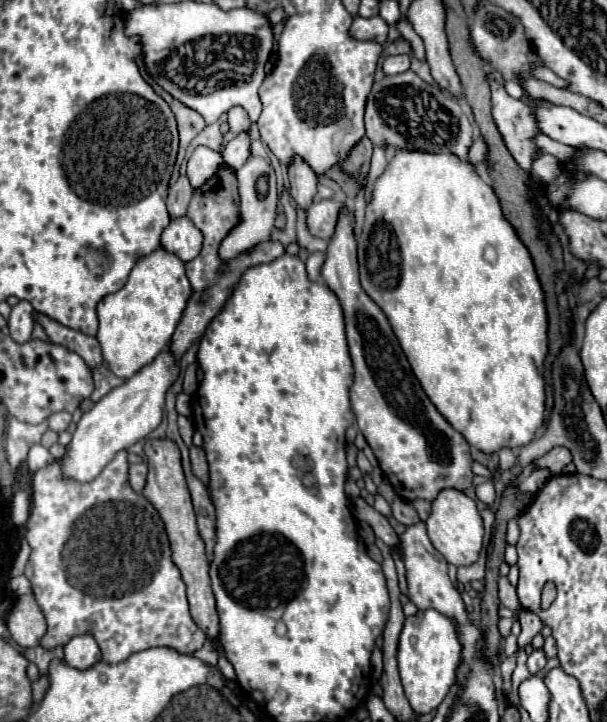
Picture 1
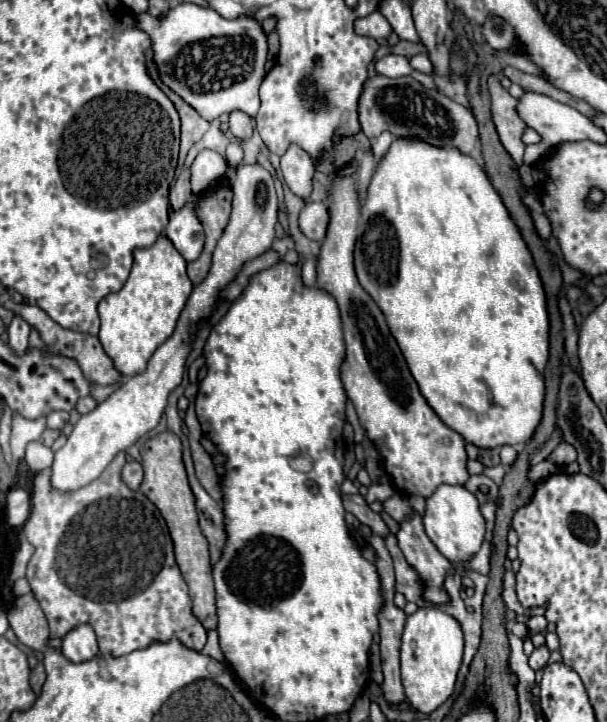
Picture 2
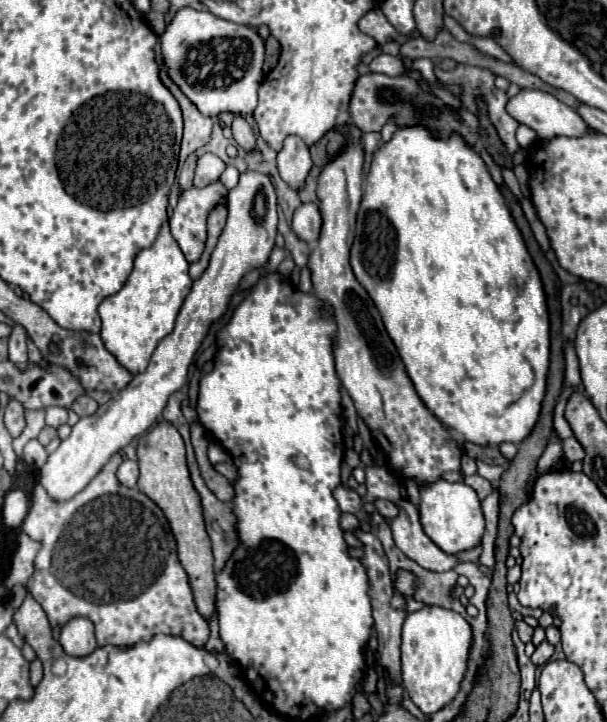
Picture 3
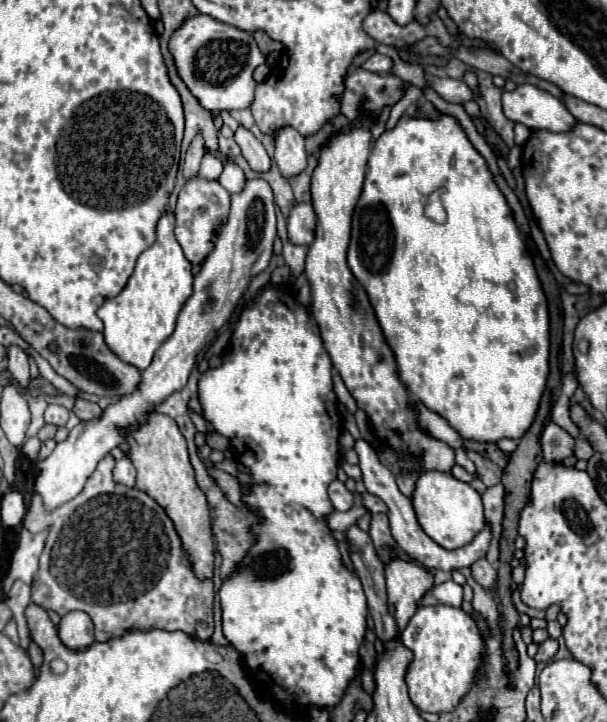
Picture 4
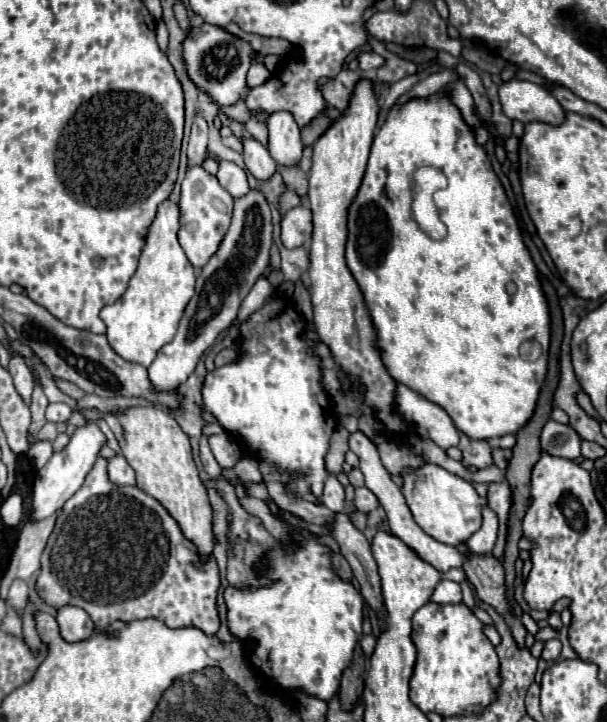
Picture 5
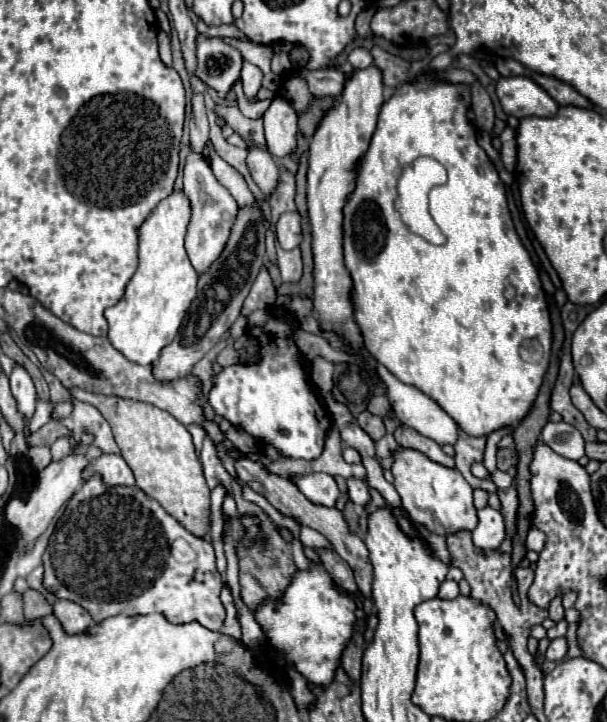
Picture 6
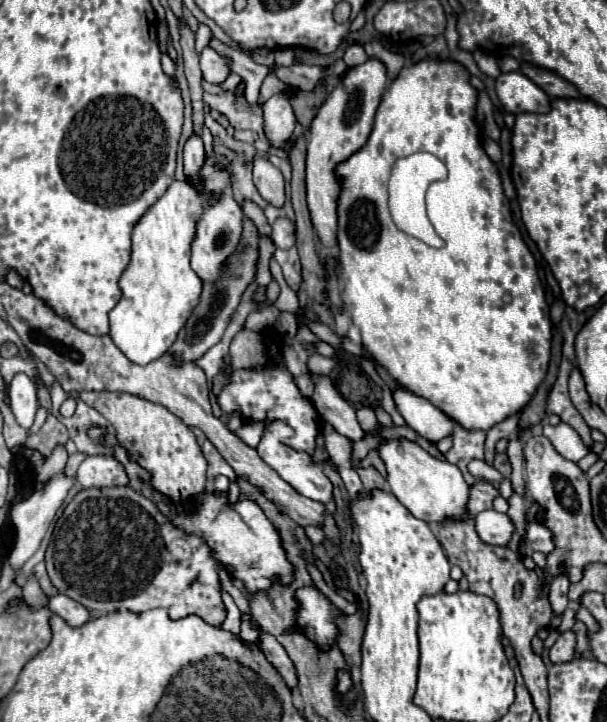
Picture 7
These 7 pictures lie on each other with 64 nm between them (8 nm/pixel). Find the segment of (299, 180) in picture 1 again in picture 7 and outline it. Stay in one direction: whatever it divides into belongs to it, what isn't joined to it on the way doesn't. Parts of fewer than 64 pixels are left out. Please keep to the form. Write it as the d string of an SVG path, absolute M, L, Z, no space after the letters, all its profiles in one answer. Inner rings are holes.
M276 94L272 96L264 106L264 132L274 148L284 148L294 132L296 126L296 116L290 106L288 96Z

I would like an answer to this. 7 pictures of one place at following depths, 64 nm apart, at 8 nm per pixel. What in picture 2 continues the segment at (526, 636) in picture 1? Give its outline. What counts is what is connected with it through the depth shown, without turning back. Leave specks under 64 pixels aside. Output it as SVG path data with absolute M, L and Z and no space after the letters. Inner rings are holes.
M530 616L526 620L526 628L528 628L528 638L532 638L534 634L540 634L546 630L546 618L544 616Z

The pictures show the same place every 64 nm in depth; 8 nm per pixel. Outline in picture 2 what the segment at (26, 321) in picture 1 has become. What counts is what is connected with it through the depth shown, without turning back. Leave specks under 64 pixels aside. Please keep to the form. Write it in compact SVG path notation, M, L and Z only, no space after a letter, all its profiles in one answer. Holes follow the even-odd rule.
M18 314L12 318L12 322L8 324L8 336L10 336L10 346L14 348L14 352L24 354L28 348L28 336L30 336L30 324L20 318Z

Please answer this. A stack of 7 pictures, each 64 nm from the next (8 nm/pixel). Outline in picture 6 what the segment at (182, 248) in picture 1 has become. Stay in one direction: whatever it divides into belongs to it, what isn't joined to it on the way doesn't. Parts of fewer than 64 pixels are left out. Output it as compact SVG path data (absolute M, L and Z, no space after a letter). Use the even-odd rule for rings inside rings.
M194 152L188 154L184 166L184 194L192 210L190 224L186 230L186 252L194 270L202 274L210 268L212 260L216 260L216 256L220 256L220 252L224 250L224 244L228 242L228 232L232 228L232 220L236 218L238 212L238 204L232 198L232 194L216 180L206 158L196 156Z

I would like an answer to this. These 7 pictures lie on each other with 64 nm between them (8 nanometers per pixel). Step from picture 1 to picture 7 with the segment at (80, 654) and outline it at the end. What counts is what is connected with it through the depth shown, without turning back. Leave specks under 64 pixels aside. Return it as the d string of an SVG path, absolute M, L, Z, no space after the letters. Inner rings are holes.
M60 594L50 598L50 612L58 614L72 628L80 628L90 620L90 612L82 604L68 600L68 596L60 596Z

